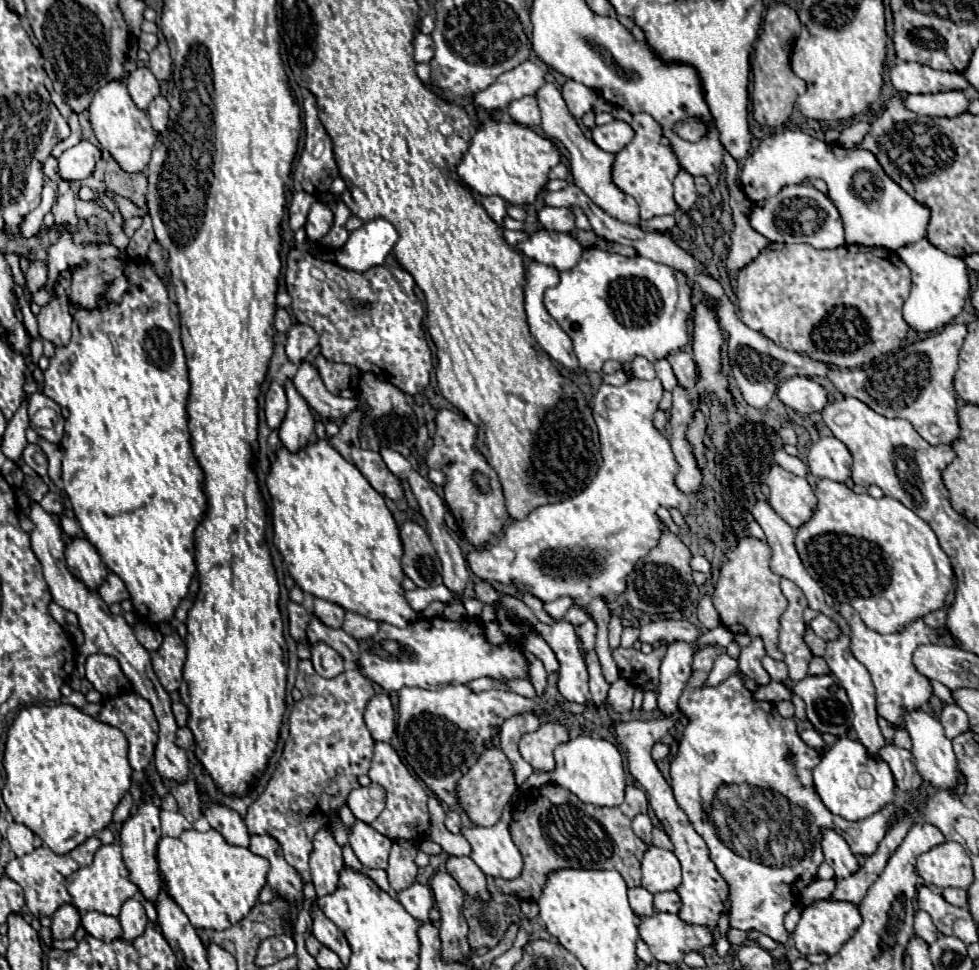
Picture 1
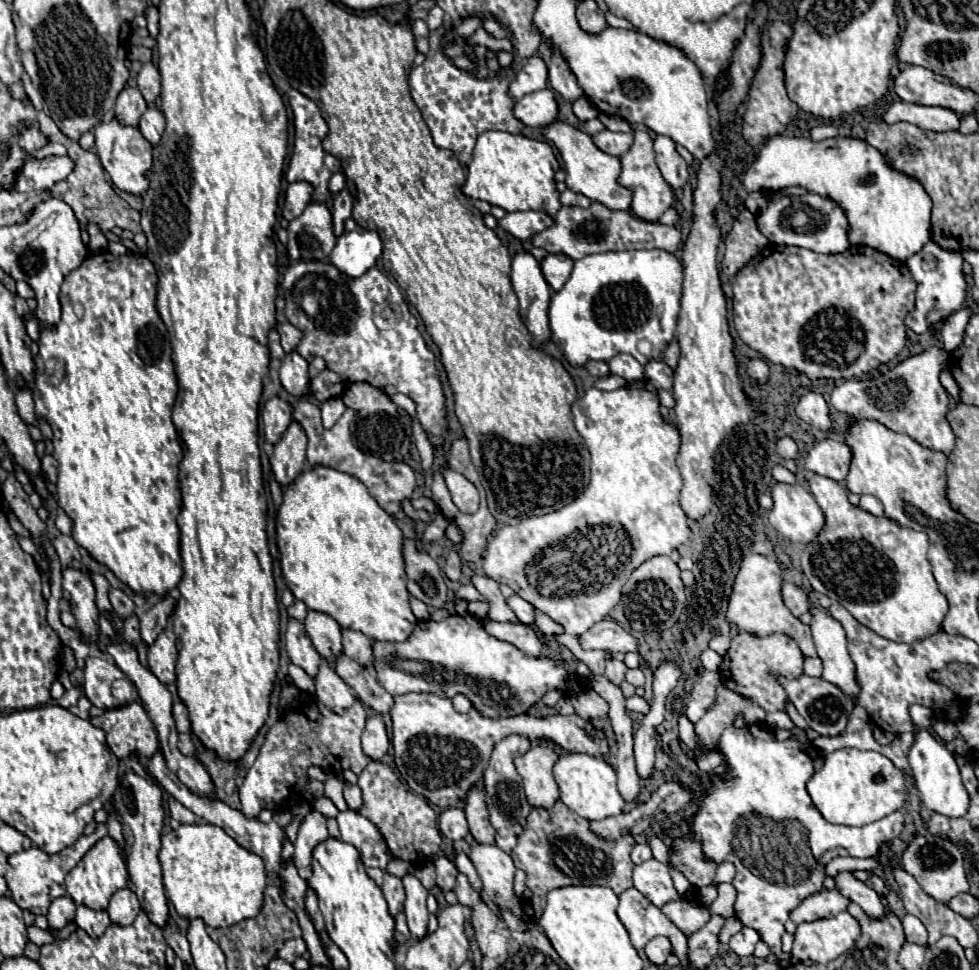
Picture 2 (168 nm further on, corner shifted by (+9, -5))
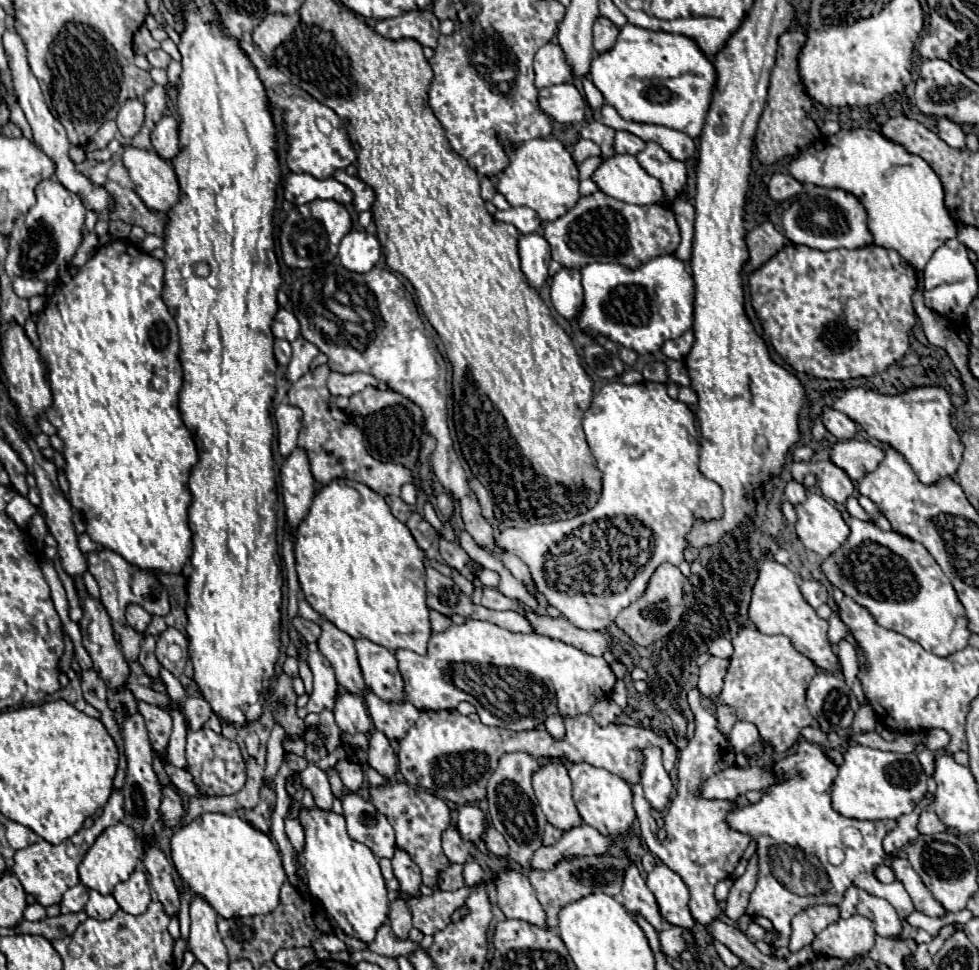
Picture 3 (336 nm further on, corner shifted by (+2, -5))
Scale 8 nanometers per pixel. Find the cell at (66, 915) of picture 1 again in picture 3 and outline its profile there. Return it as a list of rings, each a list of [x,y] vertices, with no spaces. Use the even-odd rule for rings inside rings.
[[[80,882],[80,884],[72,886],[70,890],[66,890],[66,894],[62,896],[62,902],[60,902],[62,914],[80,912],[80,910],[84,910],[86,902],[88,902],[88,888]]]

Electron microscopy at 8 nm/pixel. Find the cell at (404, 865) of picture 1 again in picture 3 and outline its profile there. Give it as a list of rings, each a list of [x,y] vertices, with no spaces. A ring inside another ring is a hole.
[[[400,898],[392,900],[388,922],[390,922],[392,932],[394,932],[396,938],[400,938],[400,940],[408,938],[408,932],[412,928],[412,918],[410,918],[410,910],[408,910],[406,902],[402,902]]]

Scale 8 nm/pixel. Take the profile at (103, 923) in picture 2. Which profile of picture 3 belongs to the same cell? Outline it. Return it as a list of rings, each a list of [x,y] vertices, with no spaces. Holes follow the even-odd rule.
[[[90,890],[90,900],[86,904],[86,914],[92,918],[110,918],[118,910],[118,902],[114,900],[112,894],[100,894],[96,890]]]

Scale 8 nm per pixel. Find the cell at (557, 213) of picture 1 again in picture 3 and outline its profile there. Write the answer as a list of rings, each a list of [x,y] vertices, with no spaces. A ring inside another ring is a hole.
[[[520,206],[520,208],[508,208],[508,210],[498,210],[494,214],[496,220],[506,222],[506,224],[514,224],[522,234],[532,234],[540,228],[540,218],[532,208]]]

